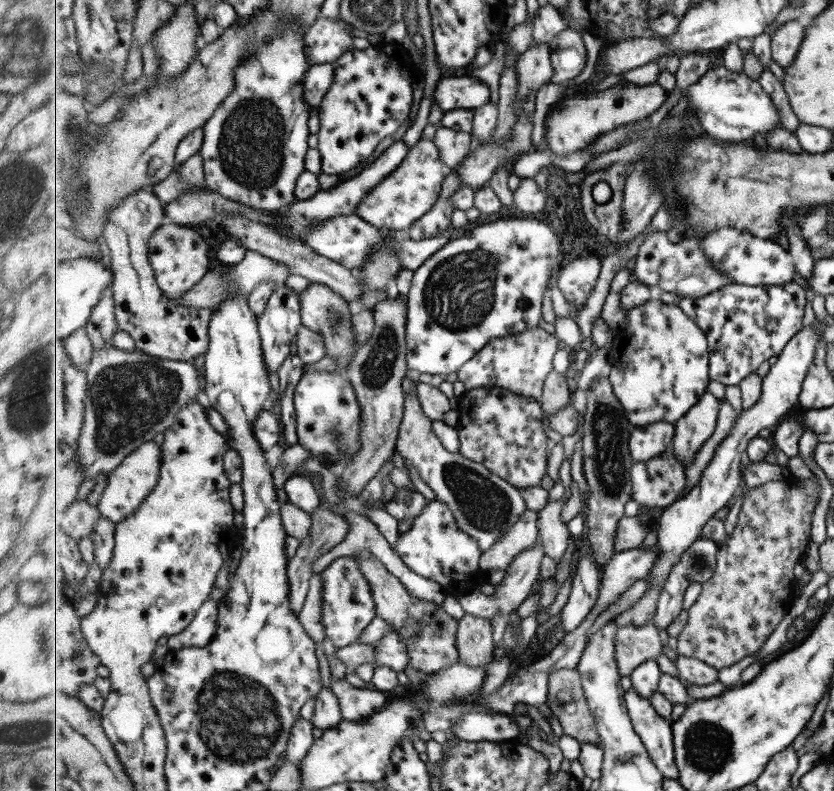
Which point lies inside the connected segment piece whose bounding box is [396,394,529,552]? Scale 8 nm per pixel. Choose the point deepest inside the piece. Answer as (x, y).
(486, 506)

